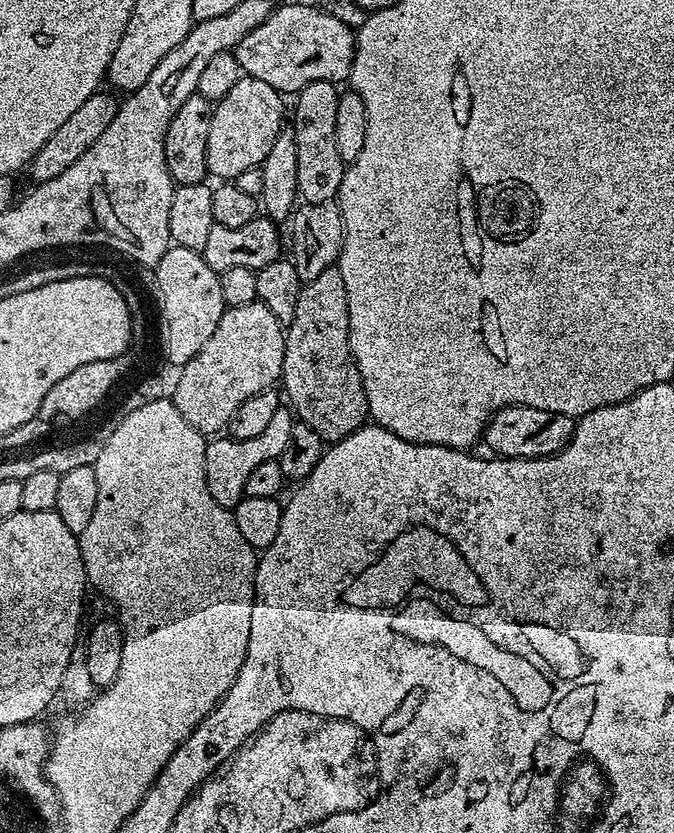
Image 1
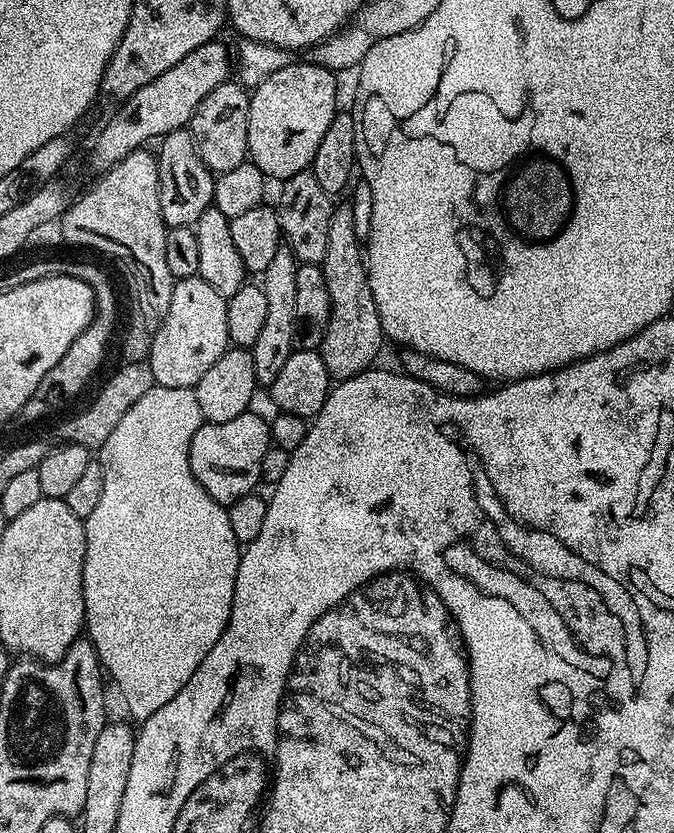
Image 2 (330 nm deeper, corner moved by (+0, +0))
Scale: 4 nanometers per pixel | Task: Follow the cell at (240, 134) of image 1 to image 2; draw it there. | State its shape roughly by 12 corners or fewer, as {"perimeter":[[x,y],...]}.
{"perimeter":[[294,62],[248,97],[265,177],[311,169],[338,111],[337,73]]}

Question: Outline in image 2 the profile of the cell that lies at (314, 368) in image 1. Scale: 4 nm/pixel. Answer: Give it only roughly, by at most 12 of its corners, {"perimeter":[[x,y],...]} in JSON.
{"perimeter":[[333,207],[322,267],[333,381],[367,372],[386,337],[351,207]]}

